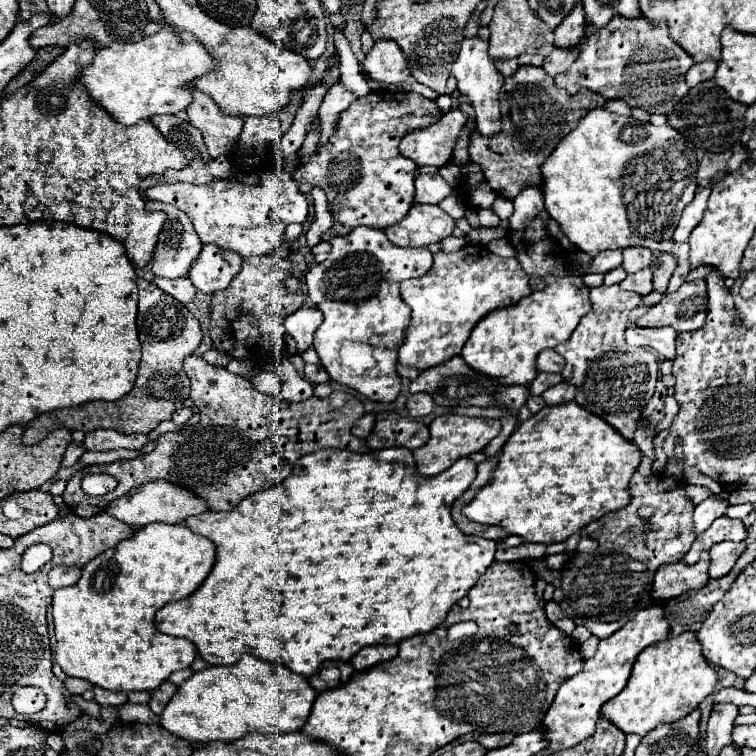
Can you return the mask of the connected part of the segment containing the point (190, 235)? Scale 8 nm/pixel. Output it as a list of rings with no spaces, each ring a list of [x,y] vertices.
[[[153,202],[145,206],[147,210],[163,210],[167,220],[159,234],[159,242],[151,260],[151,270],[155,276],[165,278],[183,278],[189,272],[189,266],[195,262],[203,244],[197,238],[191,220],[177,210],[175,206]]]

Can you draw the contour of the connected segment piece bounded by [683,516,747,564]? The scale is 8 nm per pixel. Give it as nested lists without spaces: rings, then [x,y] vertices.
[[[721,516],[719,520],[715,520],[703,534],[697,536],[697,540],[693,542],[691,550],[685,554],[683,562],[685,564],[695,564],[699,560],[699,554],[703,550],[709,550],[713,544],[717,542],[725,542],[725,540],[733,540],[733,542],[743,542],[747,536],[747,528],[743,526],[741,520],[731,520],[727,516]]]

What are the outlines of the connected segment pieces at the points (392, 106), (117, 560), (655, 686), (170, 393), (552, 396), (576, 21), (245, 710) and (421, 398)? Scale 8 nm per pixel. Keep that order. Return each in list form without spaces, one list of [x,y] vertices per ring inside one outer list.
[[[371,92],[339,114],[331,142],[317,148],[293,172],[293,180],[305,180],[327,194],[335,220],[327,236],[345,236],[357,226],[385,230],[407,216],[415,204],[413,178],[417,166],[409,158],[401,158],[399,142],[405,134],[427,128],[439,118],[437,104],[415,92]]]
[[[149,524],[137,530],[133,538],[105,550],[101,556],[93,558],[83,566],[83,574],[75,586],[57,588],[53,594],[51,614],[57,638],[55,662],[63,668],[67,676],[83,678],[93,686],[105,690],[153,692],[169,678],[171,672],[189,668],[197,656],[193,642],[161,634],[153,624],[153,616],[165,604],[191,596],[207,578],[213,562],[213,542],[191,532],[185,524]]]
[[[693,632],[667,638],[645,648],[633,664],[631,678],[615,698],[603,704],[601,714],[625,734],[647,736],[657,724],[671,724],[685,718],[707,698],[717,684],[715,668],[701,654],[701,644]]]
[[[139,278],[139,340],[143,346],[143,358],[139,362],[139,372],[133,390],[117,402],[87,402],[77,408],[53,410],[37,416],[27,424],[23,434],[23,444],[37,444],[49,432],[57,428],[69,430],[97,430],[111,428],[121,434],[149,434],[157,428],[159,422],[169,420],[171,414],[183,408],[183,402],[189,398],[189,378],[183,372],[183,360],[191,356],[201,344],[201,328],[193,314],[175,298],[159,290],[155,284]]]
[[[561,382],[561,384],[551,386],[549,390],[545,390],[545,392],[541,394],[541,398],[543,398],[549,406],[565,404],[565,402],[575,400],[575,390],[573,390],[573,386],[569,386],[567,382]]]
[[[581,6],[573,8],[573,14],[561,22],[561,26],[555,30],[555,46],[557,48],[573,48],[581,42],[585,36],[585,16],[581,14]]]
[[[245,654],[233,666],[209,666],[195,672],[179,686],[159,722],[177,738],[203,744],[235,742],[251,732],[297,732],[307,722],[315,696],[305,676]]]
[[[413,394],[407,400],[407,410],[413,418],[423,418],[427,414],[431,414],[433,410],[433,400],[427,394]]]

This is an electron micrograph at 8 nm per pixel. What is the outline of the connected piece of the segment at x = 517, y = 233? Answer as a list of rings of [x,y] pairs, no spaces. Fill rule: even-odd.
[[[527,186],[513,200],[515,212],[509,218],[509,242],[517,250],[517,260],[521,262],[527,274],[539,274],[545,278],[545,288],[537,290],[513,304],[513,308],[501,308],[493,314],[487,314],[471,332],[461,358],[469,368],[489,376],[499,378],[503,386],[521,384],[529,386],[537,378],[535,360],[541,350],[555,348],[571,338],[577,328],[581,316],[591,310],[589,288],[583,284],[579,274],[569,274],[563,268],[563,260],[559,256],[559,246],[547,236],[547,220],[549,214],[543,206],[543,194],[537,186]]]

